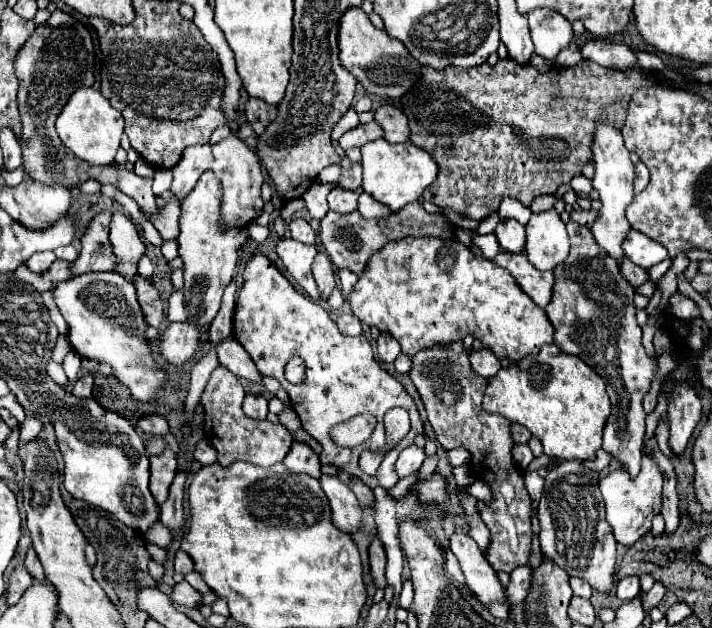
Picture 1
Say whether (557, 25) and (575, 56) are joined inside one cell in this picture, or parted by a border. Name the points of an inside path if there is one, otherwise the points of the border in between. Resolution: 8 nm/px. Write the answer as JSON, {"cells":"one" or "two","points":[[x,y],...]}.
{"cells":"two","points":[[554,60],[557,57],[557,54],[559,54],[559,52],[563,50],[563,48],[570,46],[572,43],[576,41]]}

